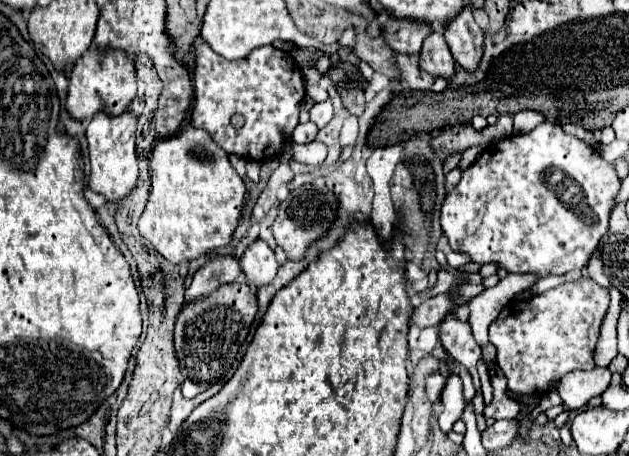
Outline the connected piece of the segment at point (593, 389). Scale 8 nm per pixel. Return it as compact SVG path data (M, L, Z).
M607 367L576 370L559 381L559 395L569 409L583 409L589 400L601 395L610 385L612 373Z

